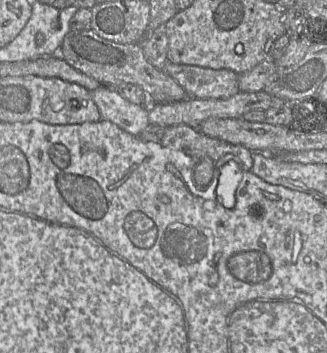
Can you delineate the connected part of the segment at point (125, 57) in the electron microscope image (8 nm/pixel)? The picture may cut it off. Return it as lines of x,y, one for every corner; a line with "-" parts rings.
91,28
70,29
65,35
59,54
70,66
98,81
101,86
120,88
126,84
140,86
150,104
183,101
189,95
172,77
154,67
145,57
140,43
120,44
104,39

